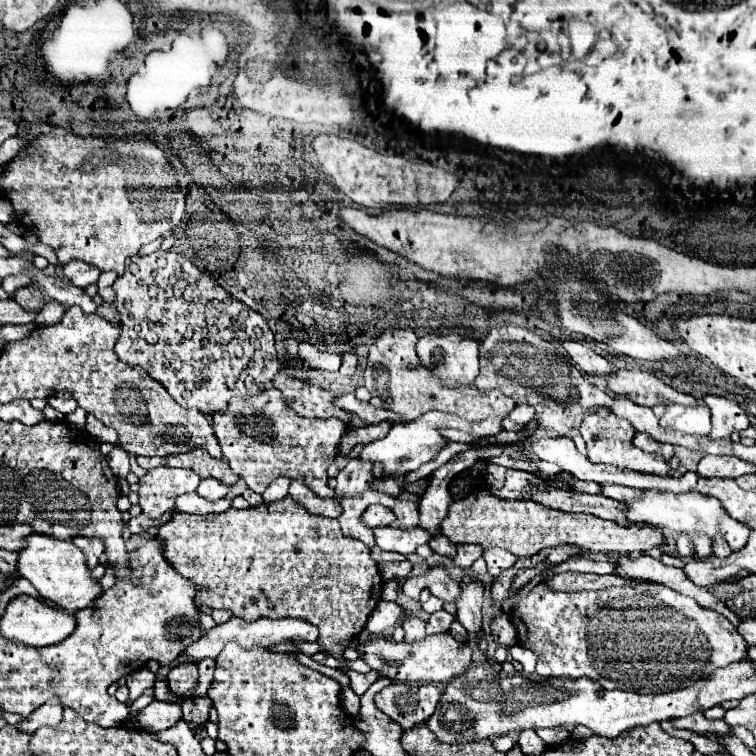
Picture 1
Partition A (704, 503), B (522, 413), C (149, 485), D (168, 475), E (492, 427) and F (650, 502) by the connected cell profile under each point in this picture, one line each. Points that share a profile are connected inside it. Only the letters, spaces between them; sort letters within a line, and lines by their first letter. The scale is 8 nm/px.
A F
B
C D
E

